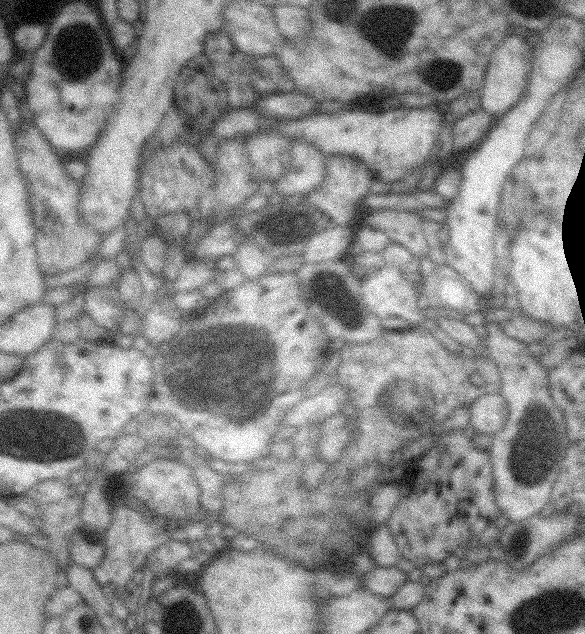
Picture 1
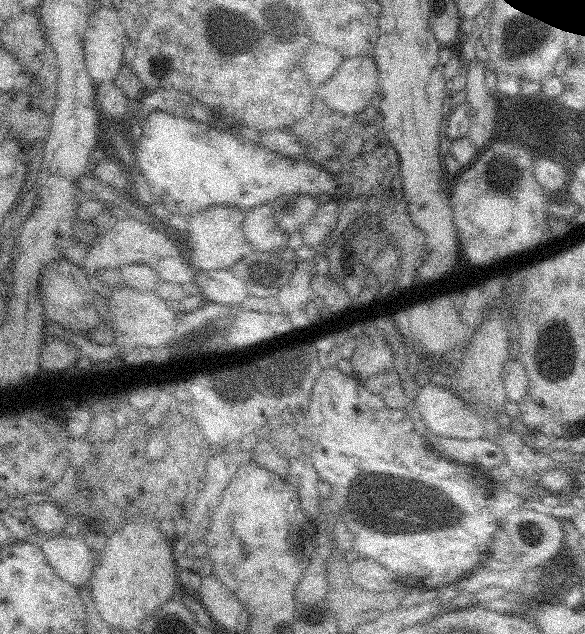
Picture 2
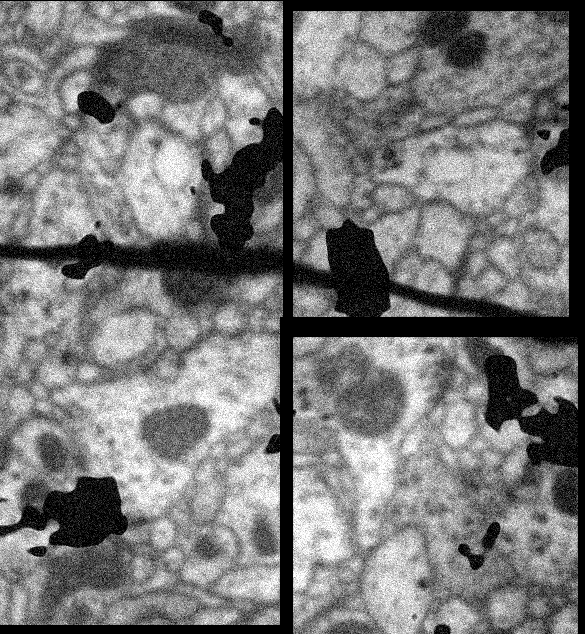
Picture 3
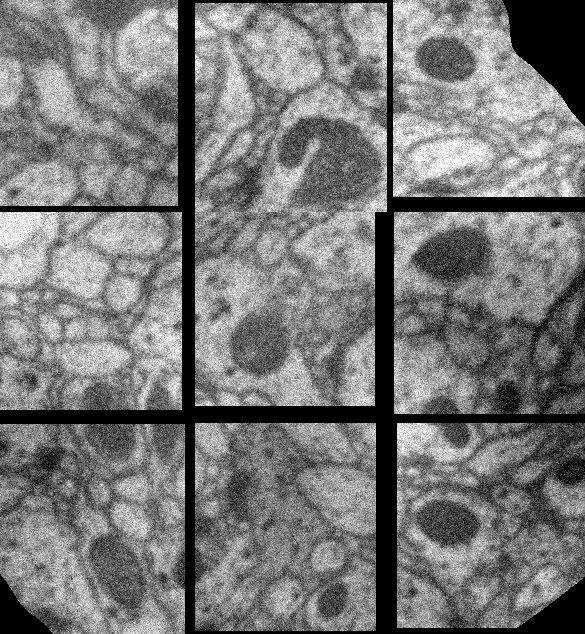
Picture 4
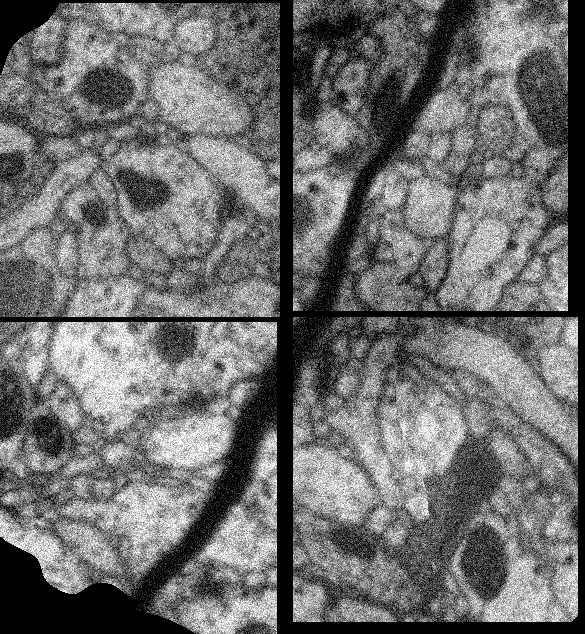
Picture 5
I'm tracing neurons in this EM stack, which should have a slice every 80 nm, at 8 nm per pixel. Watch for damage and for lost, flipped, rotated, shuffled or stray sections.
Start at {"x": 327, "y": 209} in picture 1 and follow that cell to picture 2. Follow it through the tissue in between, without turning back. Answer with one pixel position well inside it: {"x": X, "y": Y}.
{"x": 217, "y": 241}

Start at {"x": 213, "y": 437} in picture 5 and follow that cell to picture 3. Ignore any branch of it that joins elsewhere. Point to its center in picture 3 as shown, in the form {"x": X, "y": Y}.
{"x": 129, "y": 330}

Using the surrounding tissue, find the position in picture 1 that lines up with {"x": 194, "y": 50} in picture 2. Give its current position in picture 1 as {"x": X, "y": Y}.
{"x": 415, "y": 51}

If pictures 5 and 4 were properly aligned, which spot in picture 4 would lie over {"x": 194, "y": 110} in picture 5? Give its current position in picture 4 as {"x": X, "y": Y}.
{"x": 342, "y": 484}

